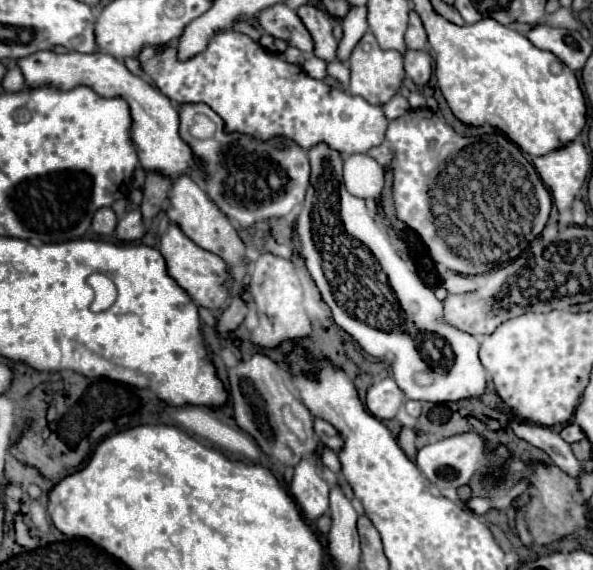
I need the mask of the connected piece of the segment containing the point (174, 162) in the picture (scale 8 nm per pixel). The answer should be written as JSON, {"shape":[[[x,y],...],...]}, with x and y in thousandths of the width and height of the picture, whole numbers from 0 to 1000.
{"shape":[[[62,89],[32,107],[32,121],[42,135],[42,153],[73,153],[86,149],[93,156],[113,160],[133,149],[157,156],[170,170],[207,170],[221,188],[224,205],[224,247],[234,258],[234,282],[245,300],[272,300],[288,314],[329,296],[329,275],[315,251],[302,240],[302,198],[298,188],[258,156],[238,135],[224,132],[204,107],[177,93],[93,93],[93,89]]]}

